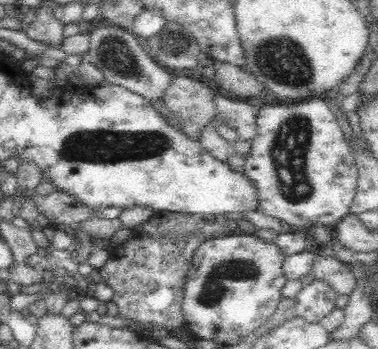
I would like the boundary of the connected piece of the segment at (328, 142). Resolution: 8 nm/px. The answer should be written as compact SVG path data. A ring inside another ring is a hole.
M326 96L308 97L292 101L292 104L264 104L255 113L255 129L255 137L249 140L248 154L244 155L244 175L256 189L257 212L302 230L334 225L350 213L356 195L358 170Z

